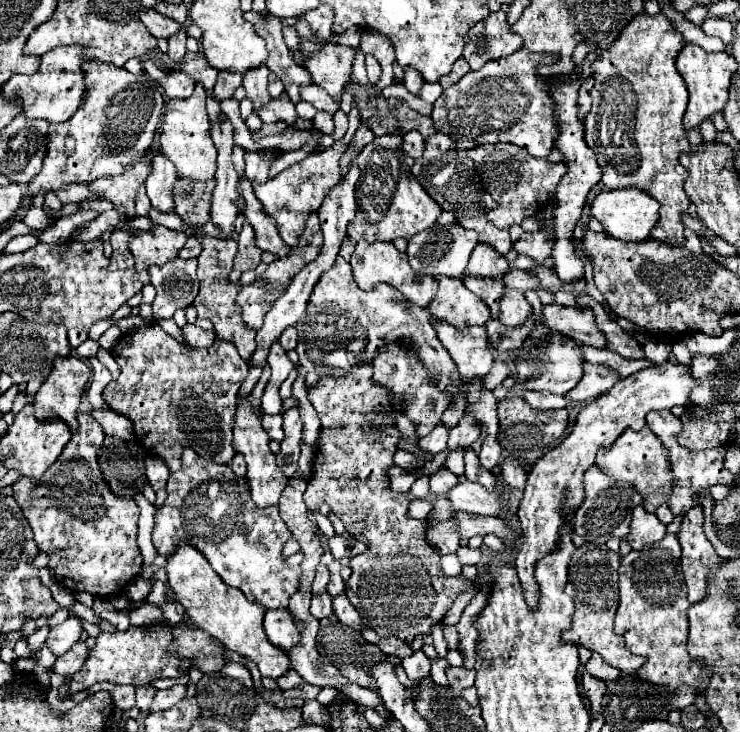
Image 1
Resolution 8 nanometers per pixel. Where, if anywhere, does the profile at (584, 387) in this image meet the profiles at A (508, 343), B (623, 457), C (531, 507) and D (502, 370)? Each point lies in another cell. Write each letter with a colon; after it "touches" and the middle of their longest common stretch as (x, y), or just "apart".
A: apart
B: apart
C: touches (601, 394)
D: apart

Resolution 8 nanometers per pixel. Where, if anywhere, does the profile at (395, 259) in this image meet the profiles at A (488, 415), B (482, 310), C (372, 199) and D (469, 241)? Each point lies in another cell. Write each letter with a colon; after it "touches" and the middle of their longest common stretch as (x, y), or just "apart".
A: touches (353, 277)
B: touches (434, 293)
C: touches (373, 241)
D: touches (415, 269)

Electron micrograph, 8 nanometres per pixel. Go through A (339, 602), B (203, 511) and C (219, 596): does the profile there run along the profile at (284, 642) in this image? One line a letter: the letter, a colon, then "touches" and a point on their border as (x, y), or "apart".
A: apart
B: touches (276, 608)
C: touches (267, 636)

